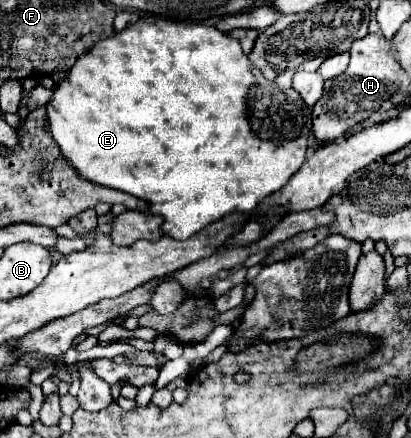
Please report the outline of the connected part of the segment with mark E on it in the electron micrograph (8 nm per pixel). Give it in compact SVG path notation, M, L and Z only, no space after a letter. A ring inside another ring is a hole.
M144 16L136 24L128 26L126 30L102 40L90 52L84 52L74 68L68 70L68 78L62 80L56 90L54 98L46 104L48 108L48 122L50 132L56 144L60 146L62 154L72 162L72 166L86 178L102 186L110 186L114 190L132 194L144 202L148 202L150 214L160 214L164 218L162 232L174 240L186 240L206 224L214 222L232 212L258 212L258 206L266 194L280 190L290 176L304 164L306 150L308 150L308 134L312 132L312 116L310 108L304 104L300 94L292 88L282 90L276 84L268 82L260 70L256 70L248 56L242 52L240 42L228 34L222 34L214 26L202 24L178 24L160 16Z

